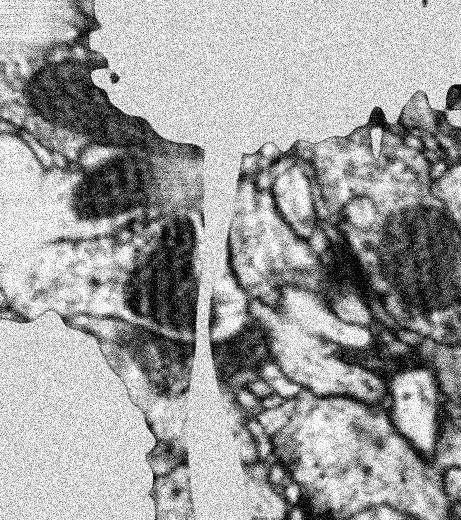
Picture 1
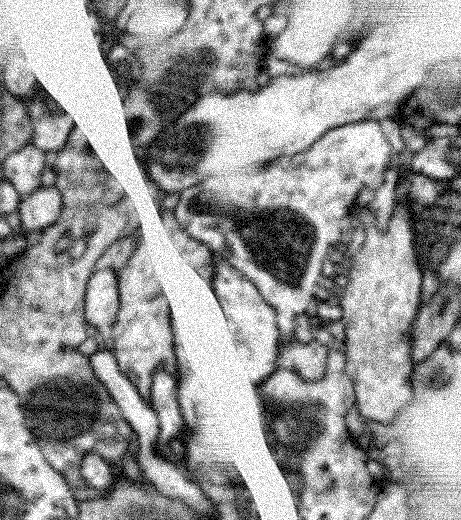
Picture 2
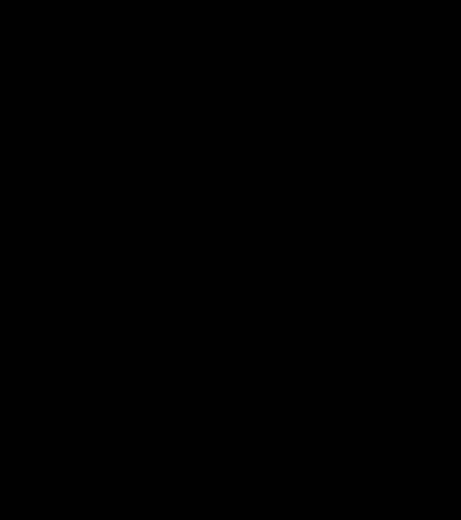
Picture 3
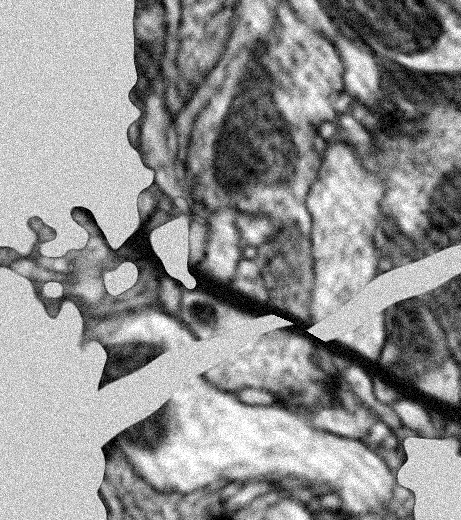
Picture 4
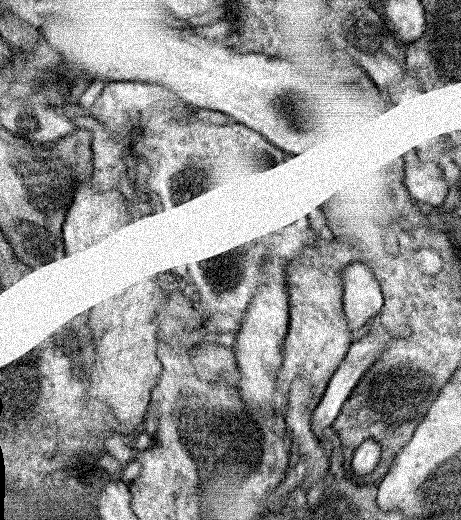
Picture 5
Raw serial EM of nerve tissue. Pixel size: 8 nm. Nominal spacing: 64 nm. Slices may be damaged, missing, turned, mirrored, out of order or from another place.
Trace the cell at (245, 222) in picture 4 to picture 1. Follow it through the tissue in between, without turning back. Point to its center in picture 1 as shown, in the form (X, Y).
(273, 420)

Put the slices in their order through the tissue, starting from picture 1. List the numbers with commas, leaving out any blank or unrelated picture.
1, 2, 5, 4

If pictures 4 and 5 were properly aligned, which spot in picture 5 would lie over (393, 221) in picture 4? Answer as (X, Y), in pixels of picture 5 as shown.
(74, 364)

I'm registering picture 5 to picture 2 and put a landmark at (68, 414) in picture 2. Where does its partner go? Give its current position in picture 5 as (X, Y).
(393, 400)

